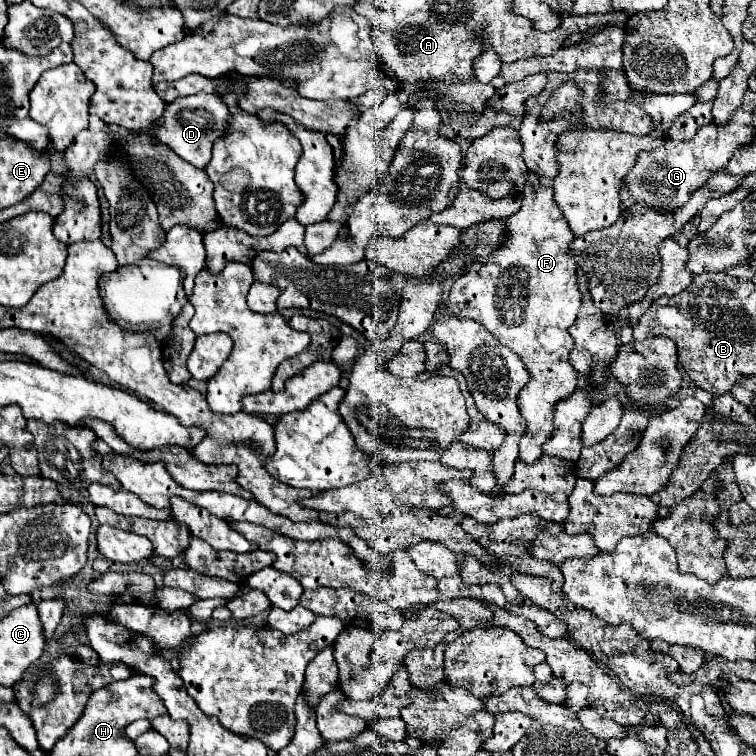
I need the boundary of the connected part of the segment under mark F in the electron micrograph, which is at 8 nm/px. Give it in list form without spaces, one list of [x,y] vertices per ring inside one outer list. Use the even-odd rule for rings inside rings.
[[[547,178],[547,200],[535,200],[535,198],[523,200],[521,210],[511,218],[507,218],[505,238],[501,240],[493,258],[481,264],[479,270],[469,270],[461,274],[461,278],[453,282],[449,292],[447,308],[457,318],[471,318],[487,326],[489,332],[499,338],[499,342],[503,342],[523,360],[523,364],[531,374],[529,384],[519,392],[517,398],[519,410],[527,420],[527,434],[521,436],[521,444],[519,444],[521,448],[519,460],[525,464],[535,462],[543,454],[541,446],[545,440],[549,440],[553,432],[555,404],[569,398],[577,388],[577,372],[569,364],[569,352],[573,348],[573,338],[569,334],[569,328],[577,320],[577,312],[581,306],[581,292],[577,286],[577,264],[571,256],[573,240],[575,236],[569,230],[565,216],[555,206],[553,180]]]

